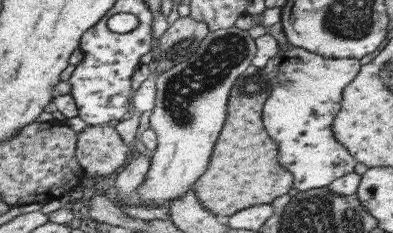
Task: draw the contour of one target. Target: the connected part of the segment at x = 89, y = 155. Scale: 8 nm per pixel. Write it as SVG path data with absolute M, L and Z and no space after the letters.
M102 124L89 126L77 134L76 157L86 176L109 176L111 173L118 173L117 169L122 167L135 154L131 145L126 145L115 127Z

